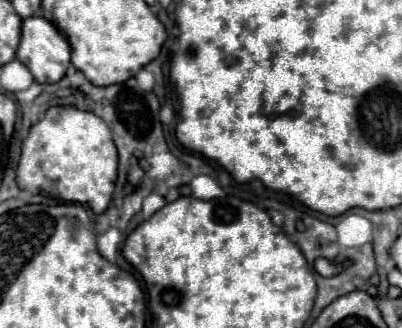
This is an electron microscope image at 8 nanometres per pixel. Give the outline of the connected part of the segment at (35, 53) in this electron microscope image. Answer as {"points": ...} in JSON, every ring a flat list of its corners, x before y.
{"points":[[44,17,22,21,22,39,16,51,38,83,58,83,70,65,70,45]]}

